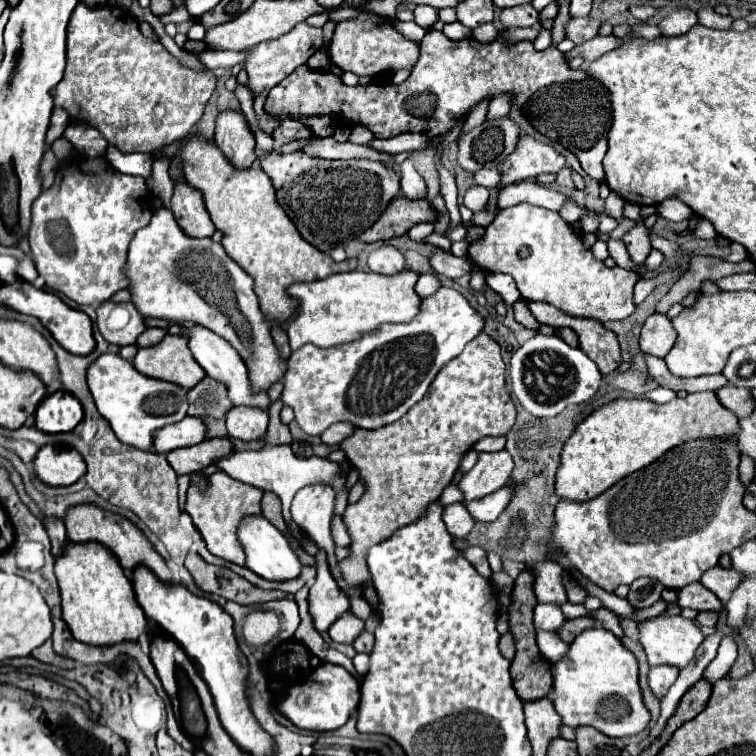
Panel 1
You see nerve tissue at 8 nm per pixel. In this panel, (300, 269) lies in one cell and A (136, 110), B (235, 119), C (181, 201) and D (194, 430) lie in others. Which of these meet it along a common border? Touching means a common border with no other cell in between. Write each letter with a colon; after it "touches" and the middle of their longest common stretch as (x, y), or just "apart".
A: touches (166, 145)
B: touches (228, 159)
C: touches (203, 202)
D: apart

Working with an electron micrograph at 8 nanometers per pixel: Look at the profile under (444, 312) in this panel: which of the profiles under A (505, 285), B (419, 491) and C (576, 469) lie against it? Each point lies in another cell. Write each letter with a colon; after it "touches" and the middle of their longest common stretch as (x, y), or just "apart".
A: apart
B: touches (427, 390)
C: apart

